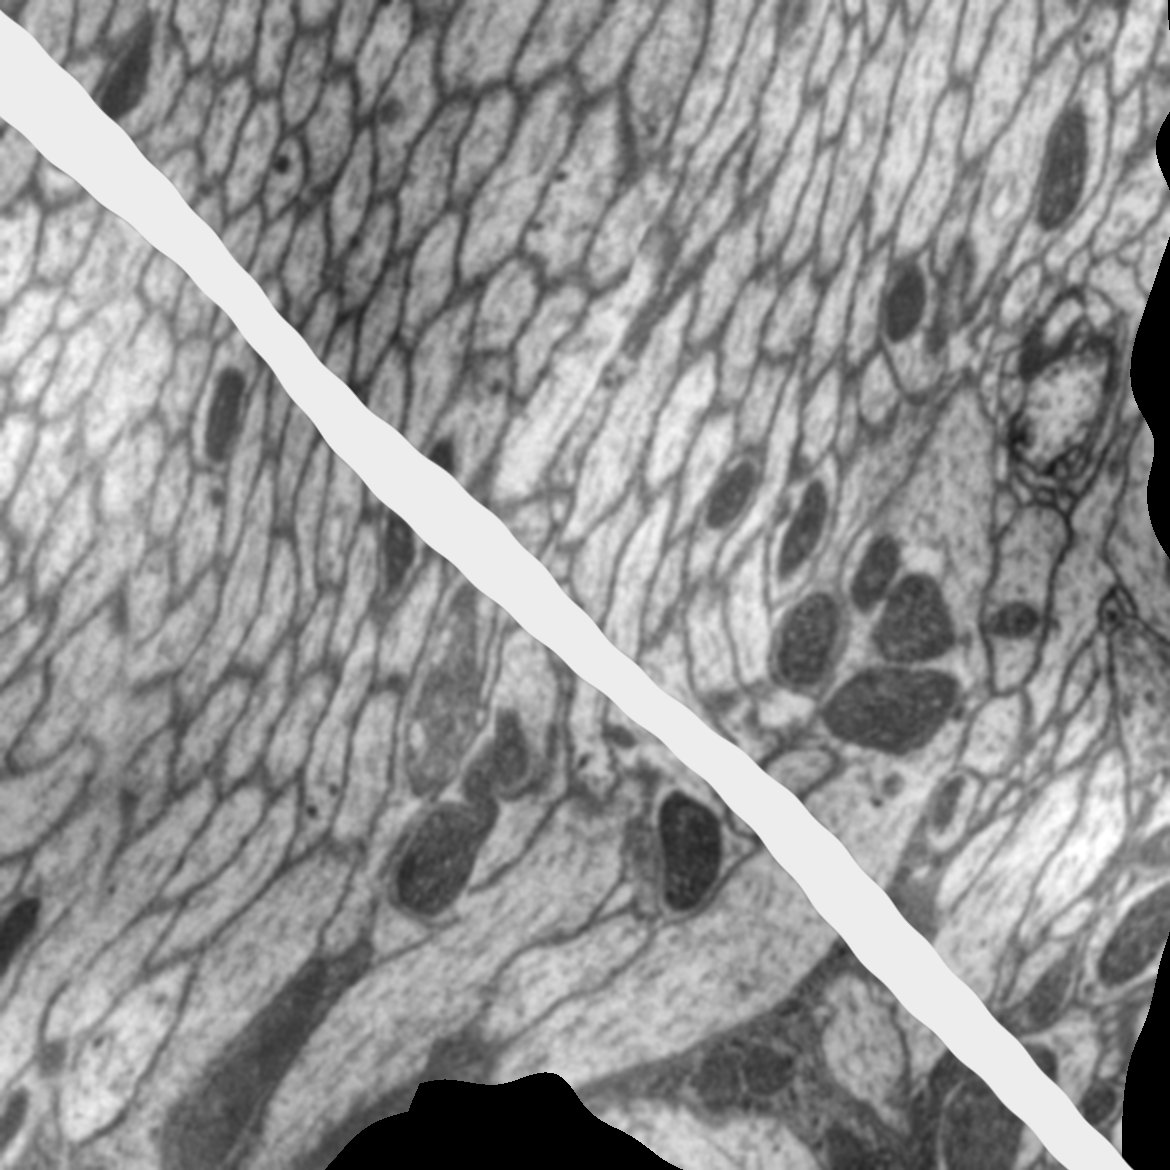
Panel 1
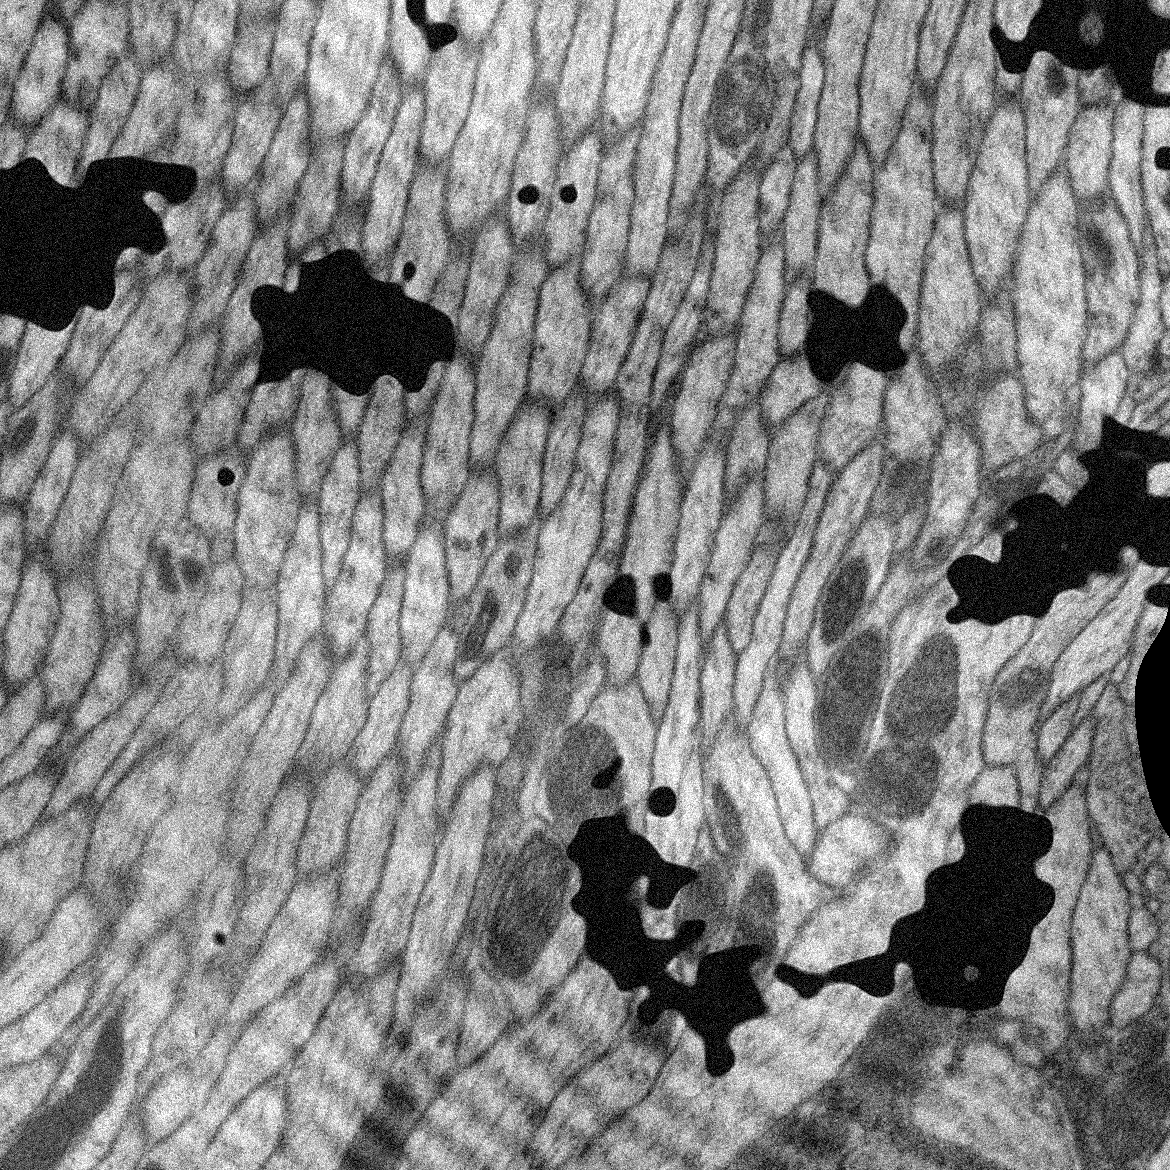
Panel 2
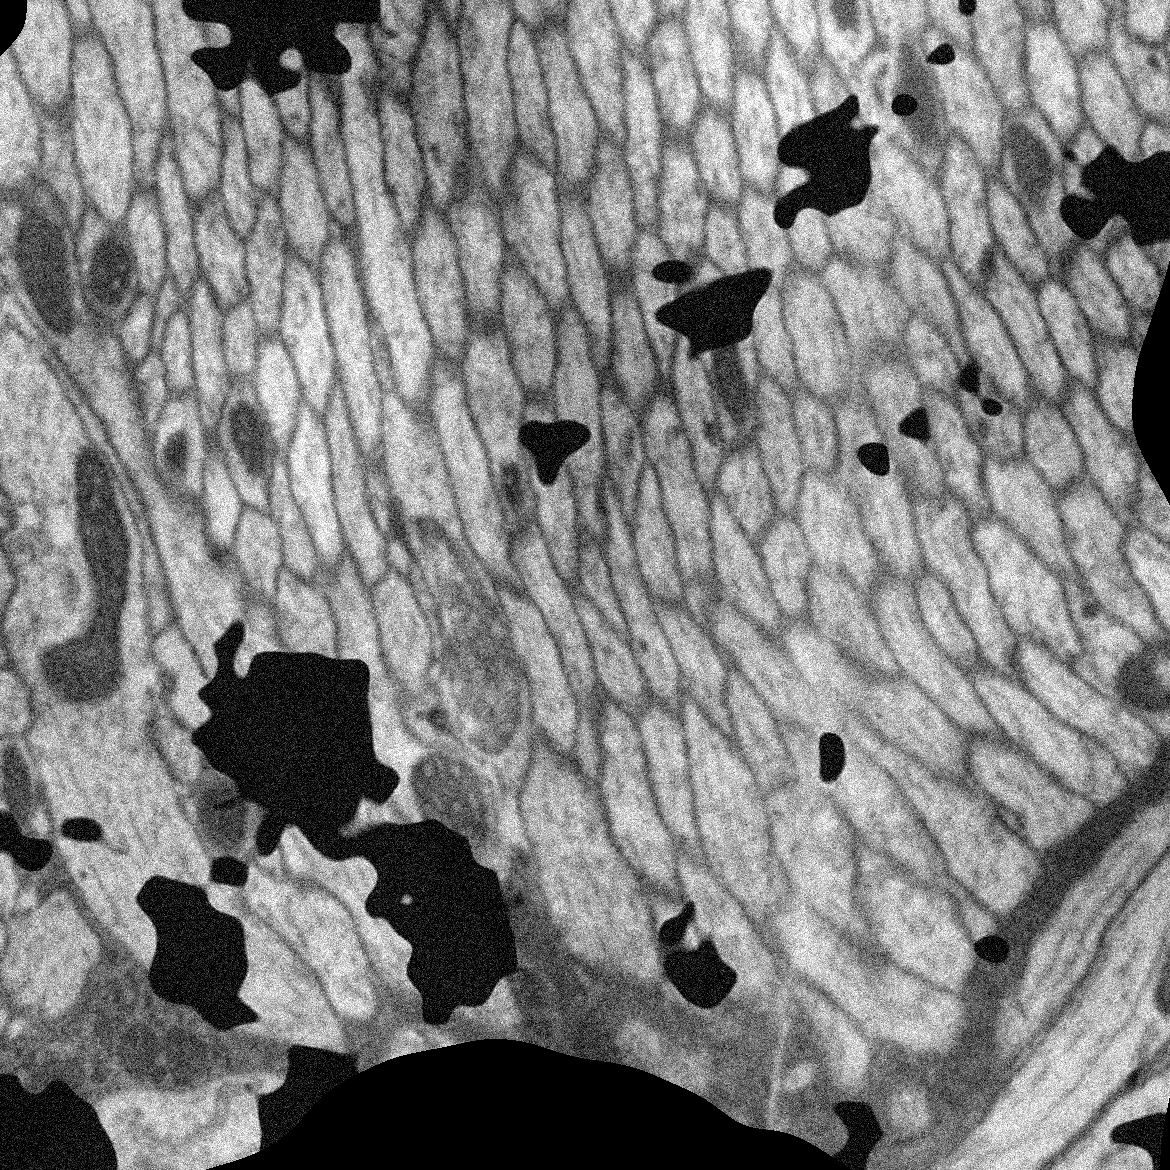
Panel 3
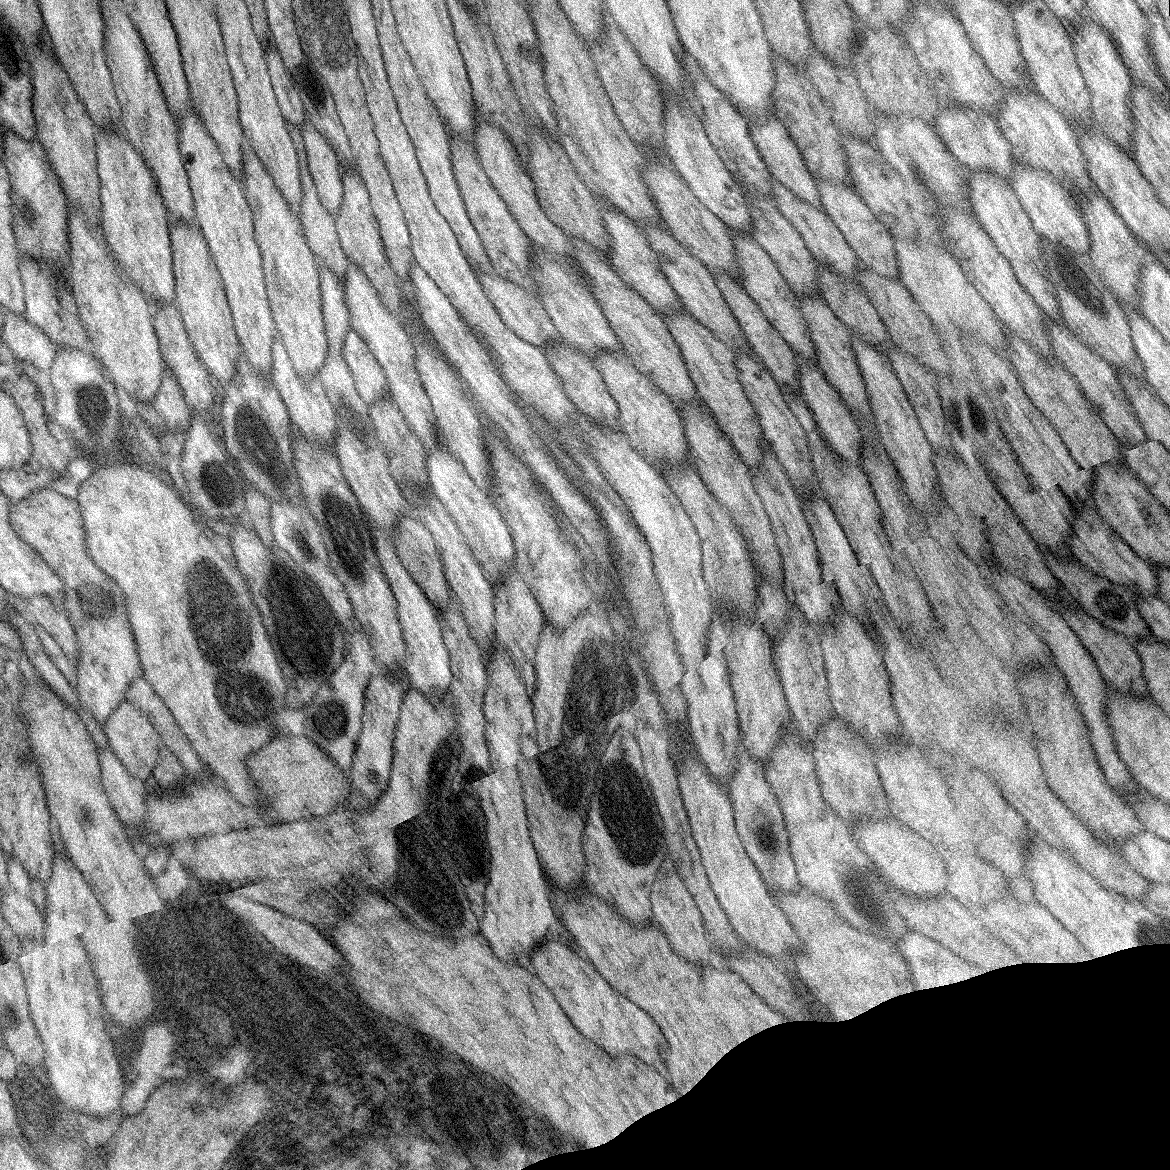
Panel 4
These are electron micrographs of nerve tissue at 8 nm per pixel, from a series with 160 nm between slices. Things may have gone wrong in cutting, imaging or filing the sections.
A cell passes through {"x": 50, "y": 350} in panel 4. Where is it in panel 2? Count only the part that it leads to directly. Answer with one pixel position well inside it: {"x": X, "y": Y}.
{"x": 1138, "y": 356}

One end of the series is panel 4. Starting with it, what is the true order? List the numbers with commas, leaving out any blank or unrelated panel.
4, 2, 1, 3

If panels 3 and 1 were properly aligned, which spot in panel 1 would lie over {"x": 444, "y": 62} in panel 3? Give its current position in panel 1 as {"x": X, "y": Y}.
{"x": 618, "y": 65}

